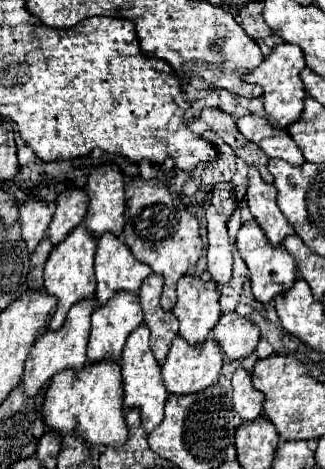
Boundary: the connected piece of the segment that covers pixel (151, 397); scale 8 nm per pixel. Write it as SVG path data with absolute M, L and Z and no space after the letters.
M141 324L139 328L135 328L123 348L121 354L121 366L123 366L123 386L125 386L125 408L139 408L141 410L141 422L145 432L155 430L161 420L163 420L163 406L165 400L169 396L169 392L163 386L161 380L161 366L157 364L151 346L149 346L149 328L145 324Z

